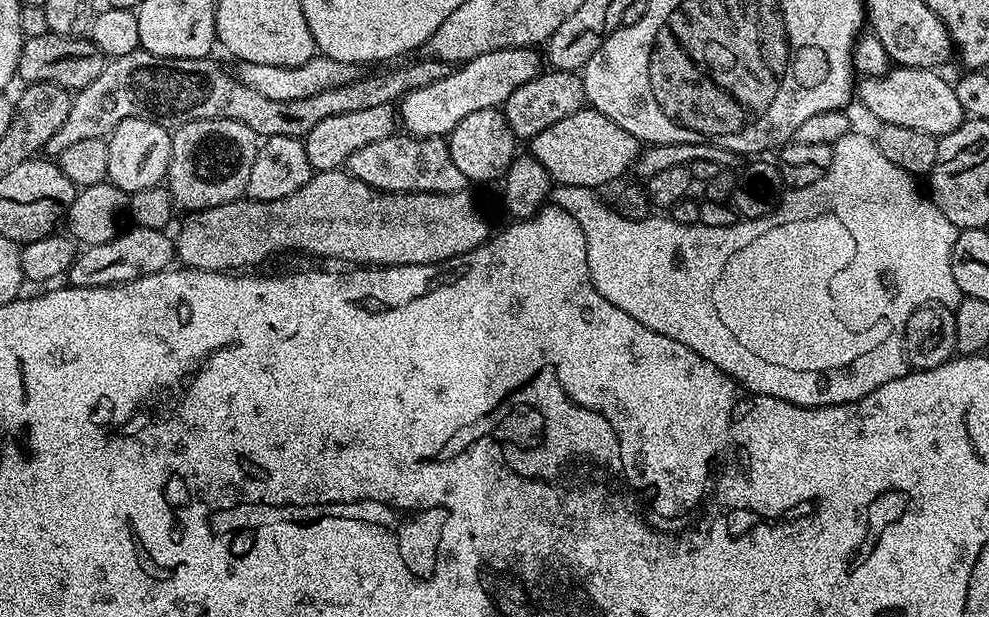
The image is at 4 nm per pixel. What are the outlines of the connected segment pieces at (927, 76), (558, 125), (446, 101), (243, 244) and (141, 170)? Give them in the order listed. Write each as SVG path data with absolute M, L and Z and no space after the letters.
M893 66L884 76L869 76L861 79L858 84L858 100L864 103L864 108L872 116L877 116L880 124L893 124L894 126L910 126L914 130L922 130L926 134L937 138L958 130L966 117L962 105L958 102L958 94L951 83L940 77L939 71L930 68L902 68Z
M585 106L570 118L546 126L530 142L530 154L552 176L557 185L569 184L600 190L603 184L616 180L624 171L631 169L642 151L642 142L630 130L622 130L618 122L606 118L597 108Z
M535 47L507 48L494 50L486 54L478 54L473 60L465 60L463 64L453 67L446 78L438 78L438 82L430 82L430 86L422 86L418 90L410 90L398 101L398 120L403 131L409 136L447 137L466 114L474 114L474 110L500 108L530 78L540 75L542 56Z
M343 169L313 173L311 179L286 198L241 198L221 206L188 212L174 234L176 257L181 265L207 272L242 270L278 253L298 249L324 258L344 260L356 266L438 264L461 256L489 239L488 220L480 213L471 191L381 192Z
M144 116L118 122L108 142L108 180L129 194L157 187L167 177L172 153L172 132Z

